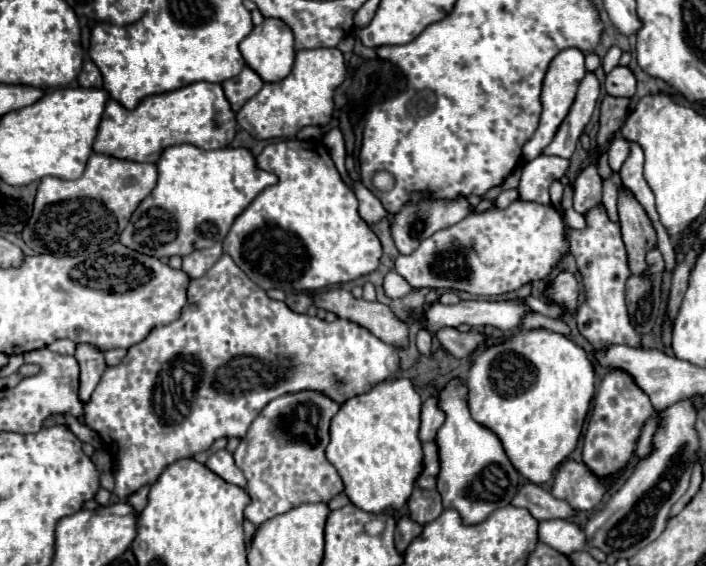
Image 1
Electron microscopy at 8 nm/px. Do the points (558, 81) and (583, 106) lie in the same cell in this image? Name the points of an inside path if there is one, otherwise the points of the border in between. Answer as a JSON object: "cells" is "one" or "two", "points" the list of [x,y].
{"cells":"two","points":[[542,154],[544,148],[554,139],[560,124],[568,115],[576,99],[580,82],[584,80],[587,72]]}

